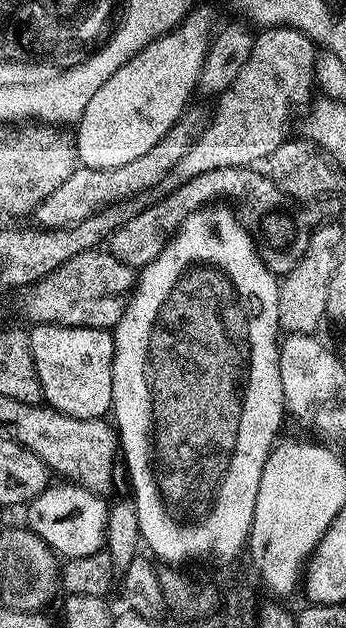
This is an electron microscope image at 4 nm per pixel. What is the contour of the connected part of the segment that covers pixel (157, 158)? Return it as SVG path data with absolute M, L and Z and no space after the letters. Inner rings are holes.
M189 108L176 121L174 128L170 128L170 132L166 132L166 136L162 136L162 140L154 144L154 148L150 148L150 152L130 160L130 164L101 170L80 166L62 183L62 188L54 188L54 192L50 192L50 196L46 196L46 200L38 204L34 211L34 219L38 222L36 224L47 231L66 229L90 219L108 206L119 206L129 198L147 195L147 190L155 191L162 179L186 156L205 127L206 117L204 118L203 112Z

